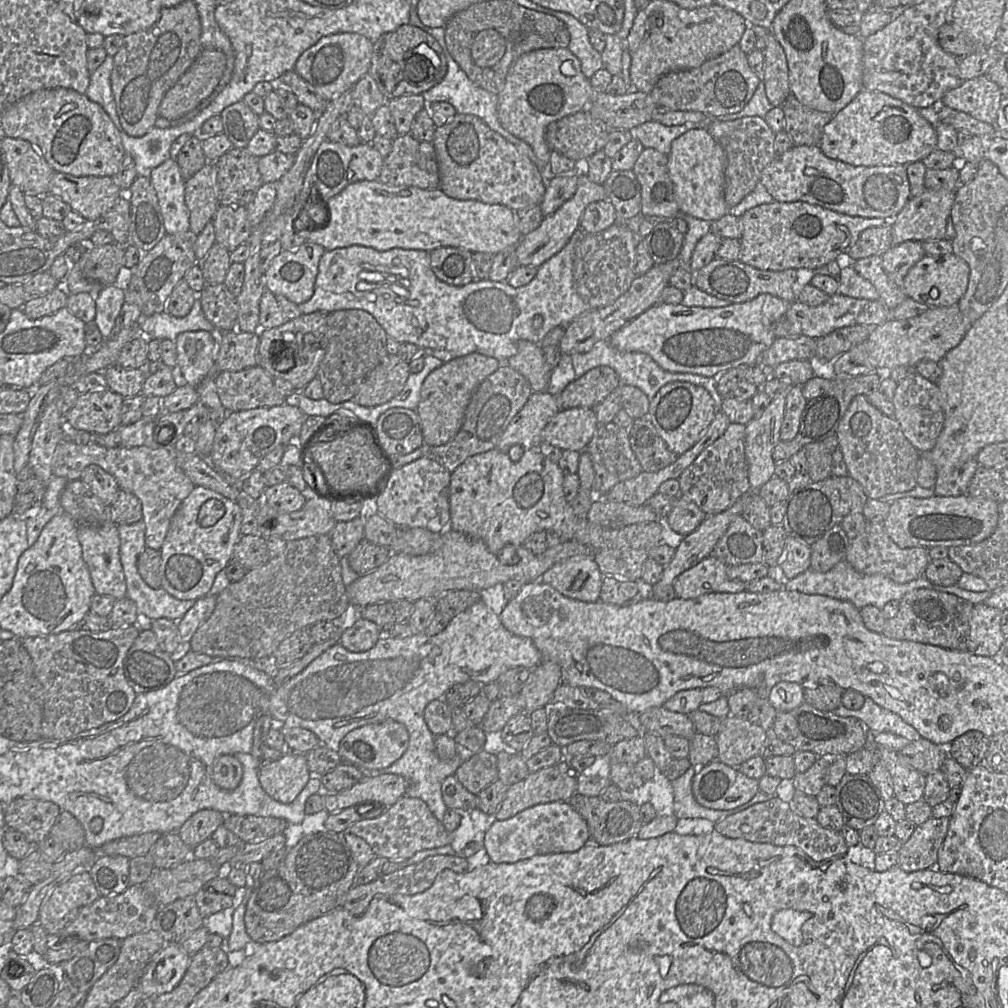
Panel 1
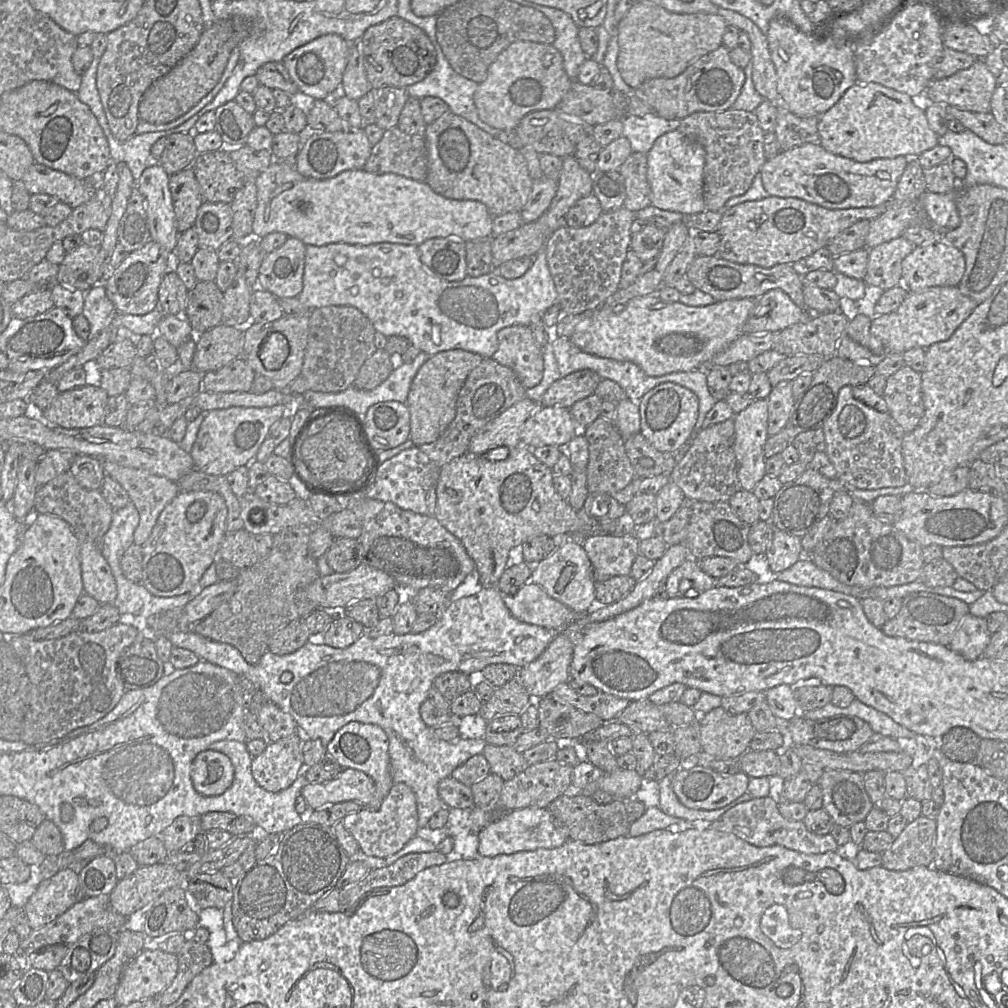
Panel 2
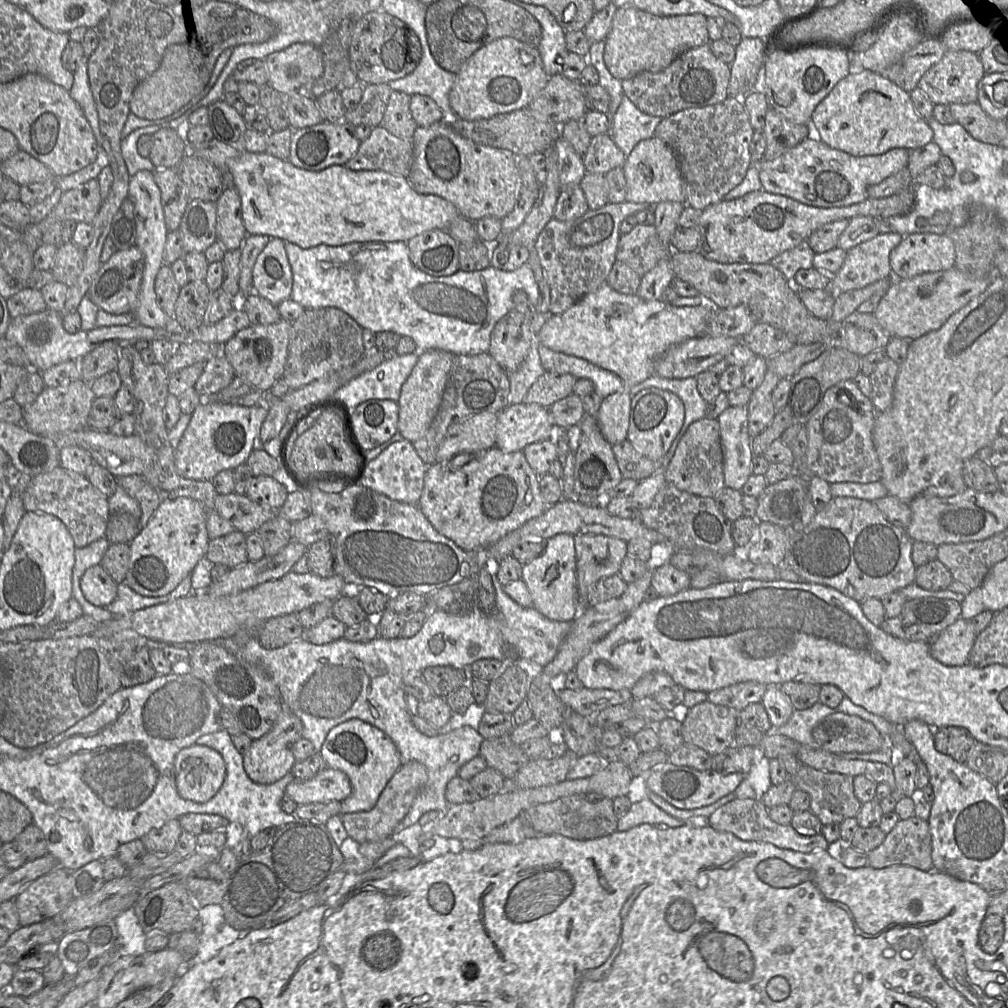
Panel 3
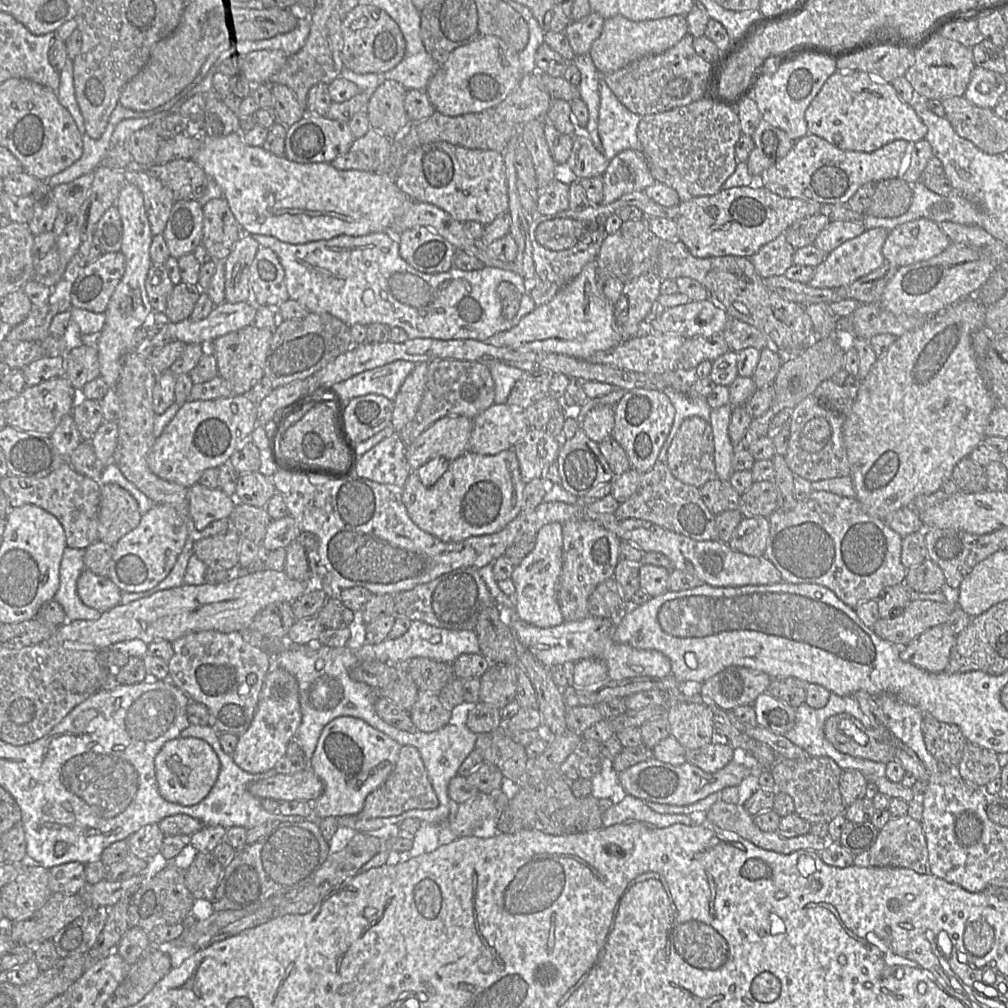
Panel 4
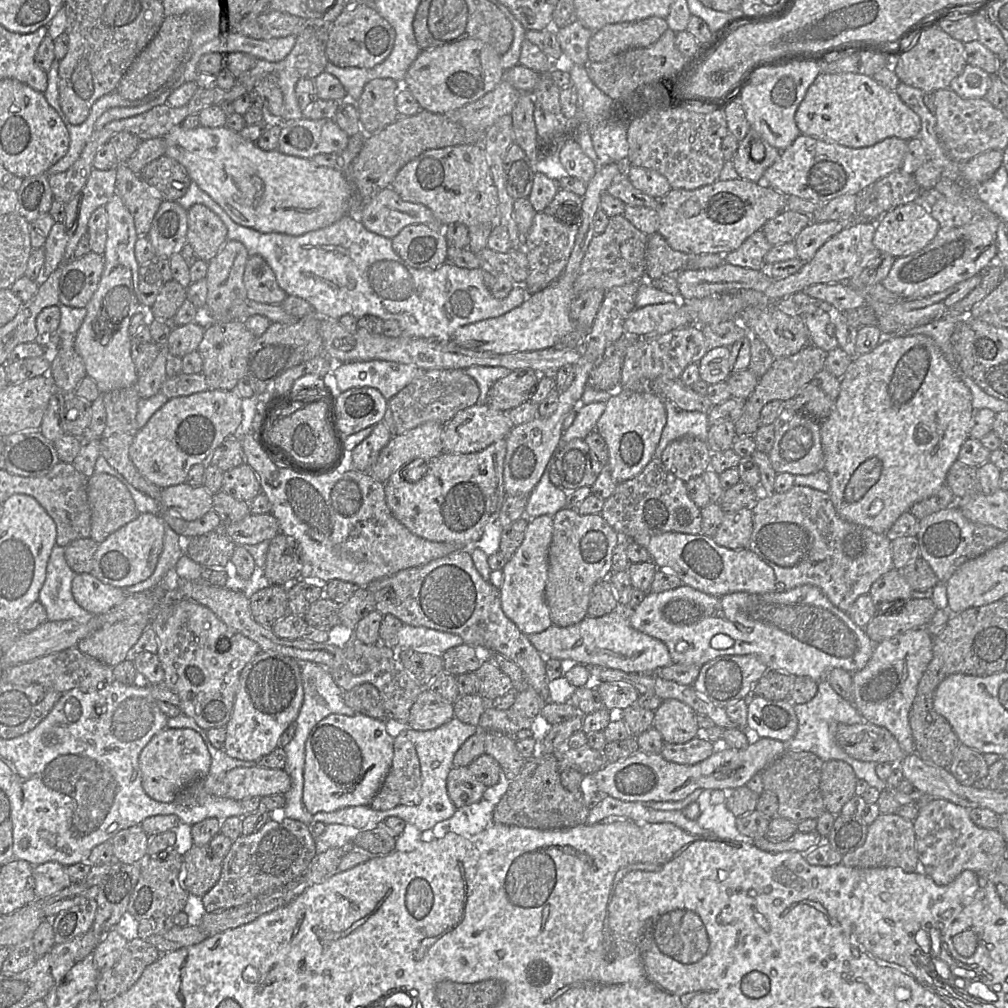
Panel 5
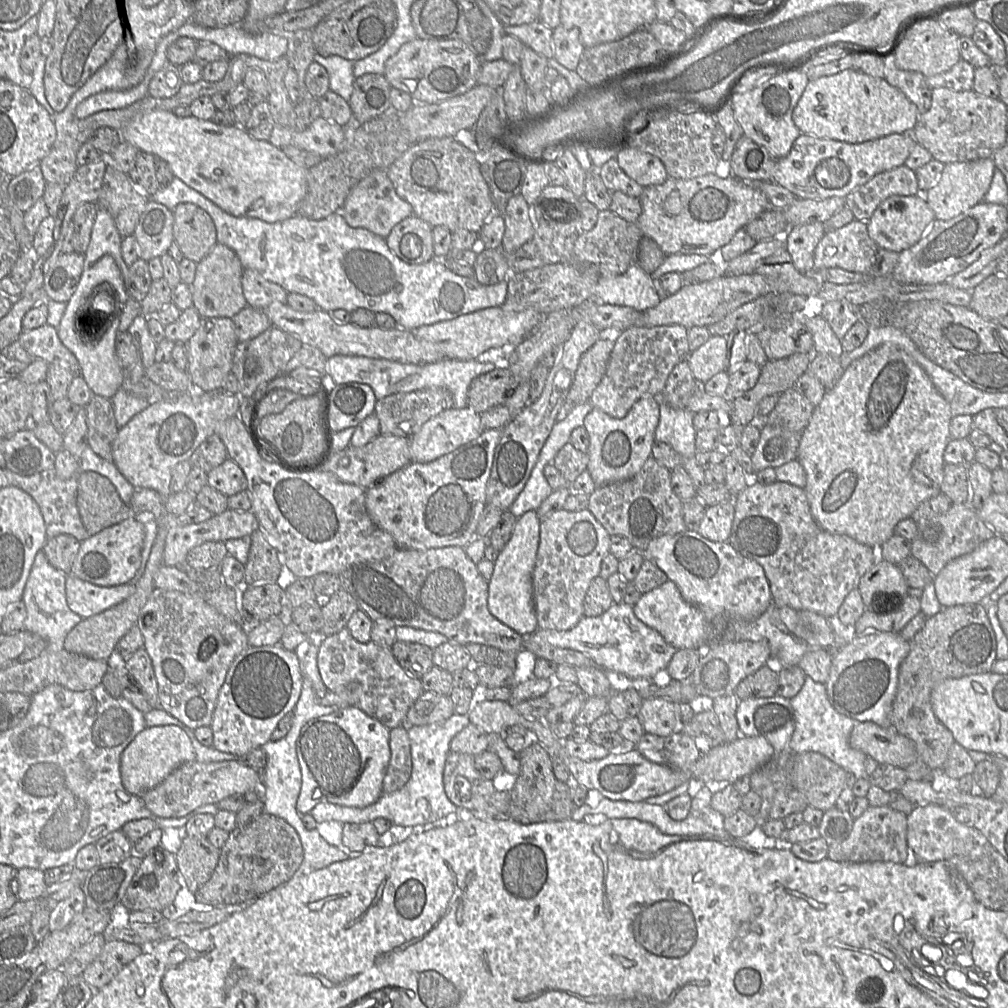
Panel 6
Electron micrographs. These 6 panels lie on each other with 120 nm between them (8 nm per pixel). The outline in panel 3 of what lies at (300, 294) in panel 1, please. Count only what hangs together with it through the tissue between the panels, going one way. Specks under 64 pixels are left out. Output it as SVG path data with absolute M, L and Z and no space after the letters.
M270 237L252 271L253 291L271 303L291 298L293 276L284 241Z

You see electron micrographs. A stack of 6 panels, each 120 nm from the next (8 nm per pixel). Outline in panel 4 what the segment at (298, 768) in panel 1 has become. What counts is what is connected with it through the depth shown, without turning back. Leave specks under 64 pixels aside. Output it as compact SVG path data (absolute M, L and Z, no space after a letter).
M271 657L271 666L264 678L254 718L249 728L238 736L232 754L235 764L251 774L273 769L286 755L288 743L296 735L301 720L298 682L290 672L273 663Z

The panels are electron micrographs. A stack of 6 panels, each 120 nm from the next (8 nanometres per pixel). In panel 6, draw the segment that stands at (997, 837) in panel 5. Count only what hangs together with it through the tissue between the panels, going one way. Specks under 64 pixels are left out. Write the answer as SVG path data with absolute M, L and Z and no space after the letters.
M938 805L917 806L907 816L907 844L918 863L948 861L987 843L988 840L979 830L958 822L948 808Z

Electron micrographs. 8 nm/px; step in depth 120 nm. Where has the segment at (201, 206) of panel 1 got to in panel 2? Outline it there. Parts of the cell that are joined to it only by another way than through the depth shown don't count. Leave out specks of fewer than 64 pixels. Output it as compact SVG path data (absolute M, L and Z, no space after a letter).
M191 168L169 177L176 225L179 233L193 228L199 207L204 203L201 188Z

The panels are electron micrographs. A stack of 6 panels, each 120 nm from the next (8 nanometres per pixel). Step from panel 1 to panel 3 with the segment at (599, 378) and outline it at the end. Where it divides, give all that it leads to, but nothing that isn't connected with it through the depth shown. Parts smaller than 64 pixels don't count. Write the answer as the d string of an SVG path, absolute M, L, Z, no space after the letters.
M545 371L530 386L523 403L538 404L548 408L558 400L573 393L575 378L571 374Z

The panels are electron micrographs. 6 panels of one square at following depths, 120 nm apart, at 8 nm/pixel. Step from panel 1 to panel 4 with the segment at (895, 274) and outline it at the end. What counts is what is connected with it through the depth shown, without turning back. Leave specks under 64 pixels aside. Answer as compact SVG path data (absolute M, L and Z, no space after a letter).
M884 228L867 229L861 235L841 244L826 255L824 261L815 267L814 276L808 285L815 288L838 289L880 268L884 262L882 247L889 231Z

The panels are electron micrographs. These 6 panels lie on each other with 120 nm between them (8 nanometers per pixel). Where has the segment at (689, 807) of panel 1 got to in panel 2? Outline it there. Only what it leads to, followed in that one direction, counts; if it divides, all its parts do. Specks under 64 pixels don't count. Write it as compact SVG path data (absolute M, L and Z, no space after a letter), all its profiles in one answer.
M668 775L658 782L660 788L659 808L670 816L683 818L687 821L703 820L706 822L713 822L734 806L754 799L750 793L745 792L734 801L719 809L702 810L688 808L681 803L673 790L673 776L674 775Z

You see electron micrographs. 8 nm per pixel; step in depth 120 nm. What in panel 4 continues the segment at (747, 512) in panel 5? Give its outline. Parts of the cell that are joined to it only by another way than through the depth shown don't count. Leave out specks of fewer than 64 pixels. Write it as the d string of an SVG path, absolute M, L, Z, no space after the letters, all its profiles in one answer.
M744 517L727 543L733 550L749 556L764 556L770 524L767 517Z

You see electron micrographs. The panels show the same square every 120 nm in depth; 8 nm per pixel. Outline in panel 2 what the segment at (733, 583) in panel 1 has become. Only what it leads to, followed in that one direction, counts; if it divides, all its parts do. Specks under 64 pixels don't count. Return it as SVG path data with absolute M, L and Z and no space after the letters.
M690 558L674 569L666 579L664 589L669 598L690 596L692 592L701 593L716 587L717 579L705 573L698 565L698 560Z

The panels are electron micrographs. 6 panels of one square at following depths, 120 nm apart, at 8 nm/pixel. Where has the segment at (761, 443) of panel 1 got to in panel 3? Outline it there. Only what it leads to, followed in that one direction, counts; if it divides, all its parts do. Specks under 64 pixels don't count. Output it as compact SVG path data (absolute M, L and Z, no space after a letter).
M731 406L717 418L724 458L724 481L729 488L740 490L752 475L752 437L748 432L748 409Z

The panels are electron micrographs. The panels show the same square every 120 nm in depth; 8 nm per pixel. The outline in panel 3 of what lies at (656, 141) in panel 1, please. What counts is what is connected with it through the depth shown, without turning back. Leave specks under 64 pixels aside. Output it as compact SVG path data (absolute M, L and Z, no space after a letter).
M623 95L612 116L609 135L627 156L641 140L655 137L654 131L662 119L642 112Z

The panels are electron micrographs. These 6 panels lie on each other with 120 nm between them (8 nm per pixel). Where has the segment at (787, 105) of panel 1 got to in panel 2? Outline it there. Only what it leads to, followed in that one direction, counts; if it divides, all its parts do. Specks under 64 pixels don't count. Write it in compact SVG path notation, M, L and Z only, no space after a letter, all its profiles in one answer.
M777 105L774 133L781 151L799 147L807 143L819 143L818 122L819 117L798 117L783 105Z

